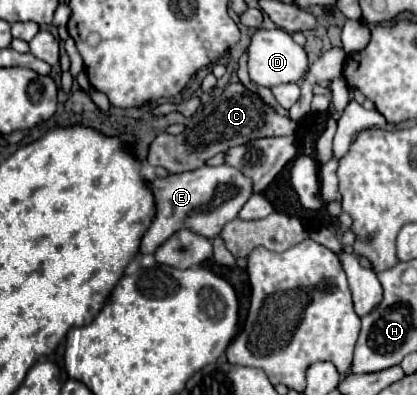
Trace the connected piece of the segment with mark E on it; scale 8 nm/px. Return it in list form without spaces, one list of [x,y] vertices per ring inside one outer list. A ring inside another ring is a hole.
[[[230,165],[220,167],[200,167],[196,171],[180,173],[180,175],[168,175],[166,179],[156,179],[150,183],[156,199],[156,219],[152,227],[146,231],[140,253],[154,253],[172,233],[180,229],[192,229],[194,233],[200,233],[208,239],[216,237],[222,227],[236,219],[240,213],[240,207],[252,197],[252,179],[248,179],[242,171],[236,171]]]

